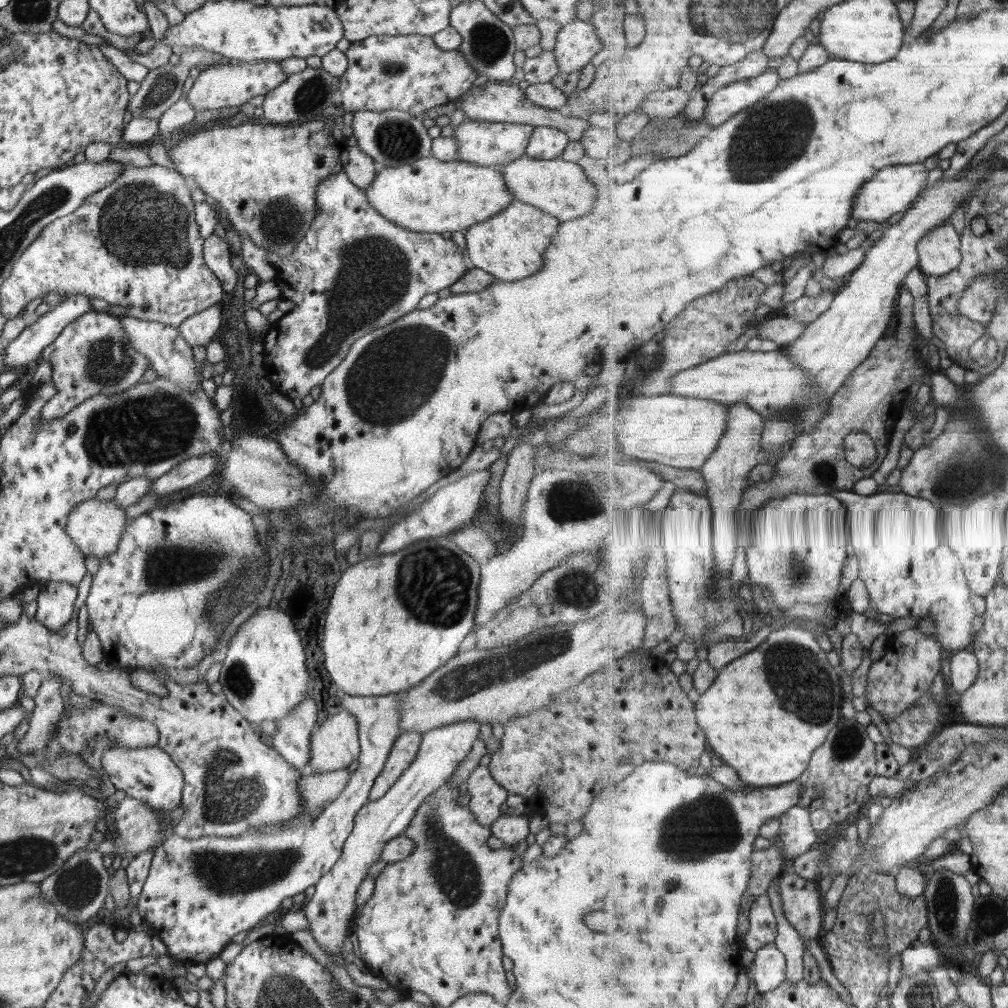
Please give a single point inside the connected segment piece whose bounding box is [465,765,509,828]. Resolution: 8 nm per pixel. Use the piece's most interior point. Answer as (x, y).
(487, 797)

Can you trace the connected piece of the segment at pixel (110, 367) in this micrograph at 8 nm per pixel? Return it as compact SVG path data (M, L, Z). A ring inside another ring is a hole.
M94 310L66 326L52 344L44 347L40 356L42 362L50 362L52 380L57 388L57 394L46 401L39 414L41 421L46 423L68 414L87 398L100 393L115 395L125 392L142 381L144 371L152 364L142 353L132 348L128 335L124 333L121 318Z

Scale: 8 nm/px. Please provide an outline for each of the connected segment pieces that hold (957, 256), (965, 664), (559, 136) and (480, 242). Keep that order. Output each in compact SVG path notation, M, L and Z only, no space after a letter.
M954 221L931 230L919 244L921 267L928 275L944 276L964 262L963 234Z
M969 649L955 653L951 660L951 680L956 690L963 694L979 681L983 670L980 657Z
M539 126L533 130L526 154L533 159L552 160L561 156L569 136L556 127Z
M514 199L506 209L495 214L492 218L472 225L464 231L466 238L466 250L475 267L481 268L491 274L498 281L521 281L532 276L543 267L543 254L547 246L552 242L560 221L552 215L545 213L535 206Z

